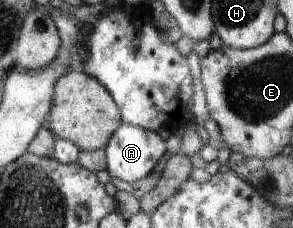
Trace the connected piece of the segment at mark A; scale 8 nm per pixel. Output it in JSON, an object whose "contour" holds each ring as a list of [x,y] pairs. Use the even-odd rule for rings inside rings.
{"contour":[[[122,123],[104,151],[110,176],[132,185],[155,168],[165,154],[165,140],[156,132]]]}

